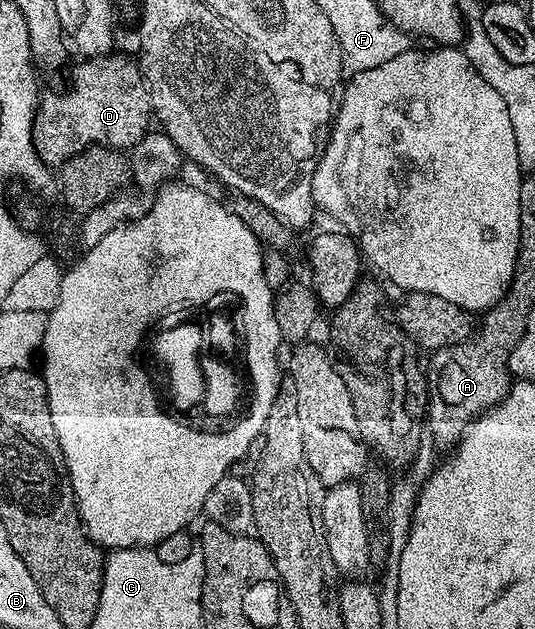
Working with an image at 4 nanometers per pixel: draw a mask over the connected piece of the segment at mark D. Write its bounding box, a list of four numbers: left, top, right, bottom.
[33,52,153,168]

